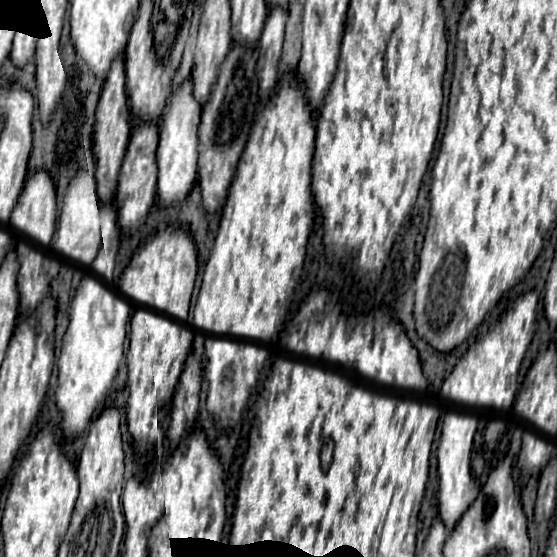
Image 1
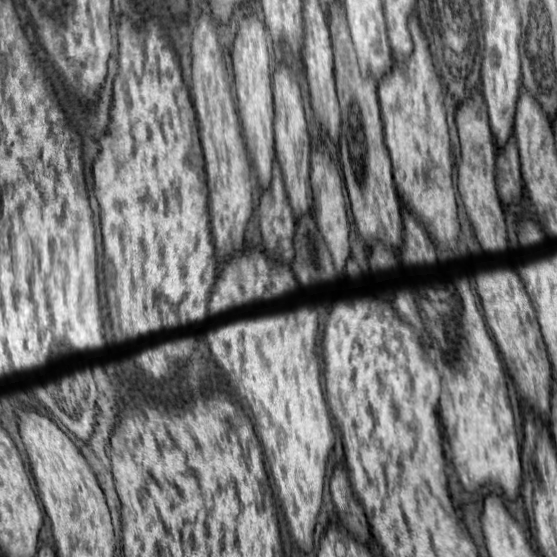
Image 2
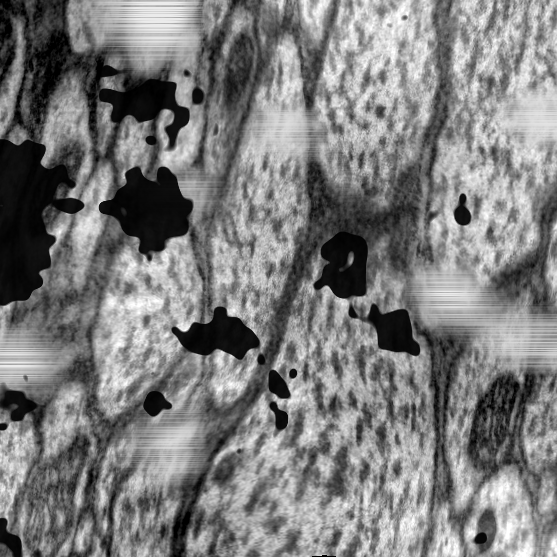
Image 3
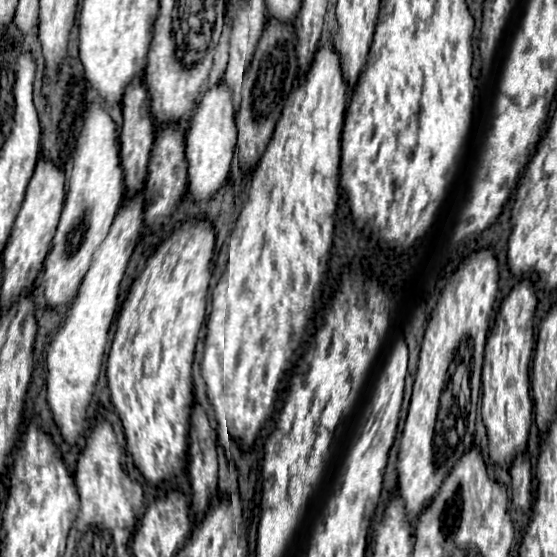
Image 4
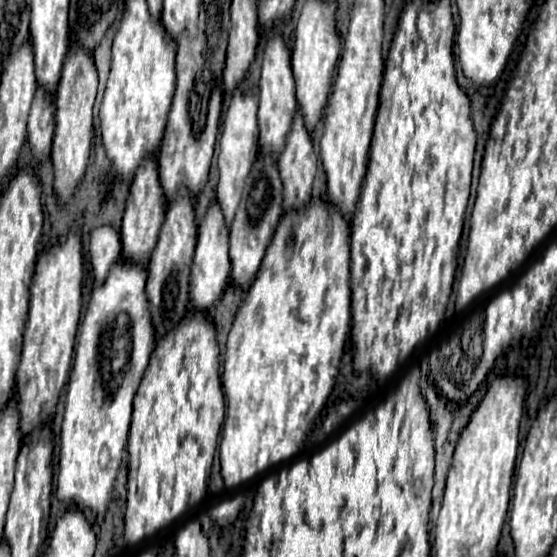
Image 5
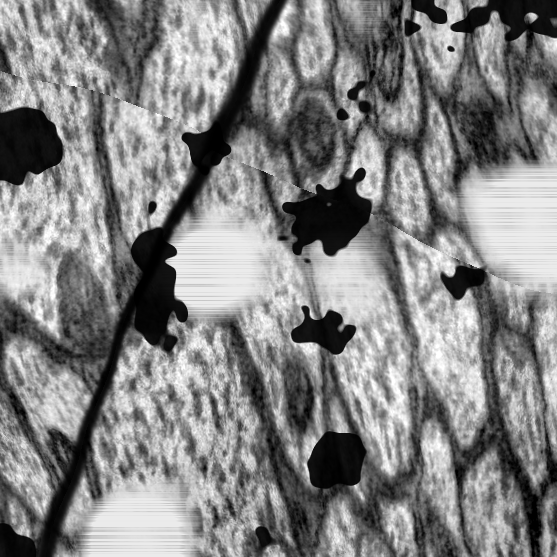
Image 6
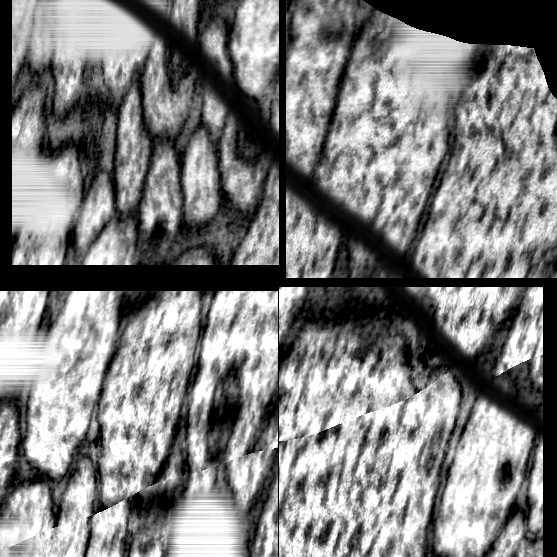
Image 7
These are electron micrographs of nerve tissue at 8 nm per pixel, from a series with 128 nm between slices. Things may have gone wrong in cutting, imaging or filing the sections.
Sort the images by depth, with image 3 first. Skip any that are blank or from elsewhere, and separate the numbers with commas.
3, 4, 1, 6, 7, 5, 2

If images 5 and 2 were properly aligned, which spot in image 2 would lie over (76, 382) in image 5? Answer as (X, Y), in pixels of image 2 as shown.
(486, 325)

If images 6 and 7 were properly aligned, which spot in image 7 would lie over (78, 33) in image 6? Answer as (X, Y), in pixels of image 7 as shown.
(500, 59)

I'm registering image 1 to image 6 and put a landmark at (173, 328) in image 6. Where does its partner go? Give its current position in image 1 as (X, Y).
(343, 341)

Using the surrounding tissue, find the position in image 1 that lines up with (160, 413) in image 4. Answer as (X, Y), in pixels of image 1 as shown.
(158, 341)

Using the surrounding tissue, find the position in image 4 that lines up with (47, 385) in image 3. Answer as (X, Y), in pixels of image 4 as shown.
(70, 415)

